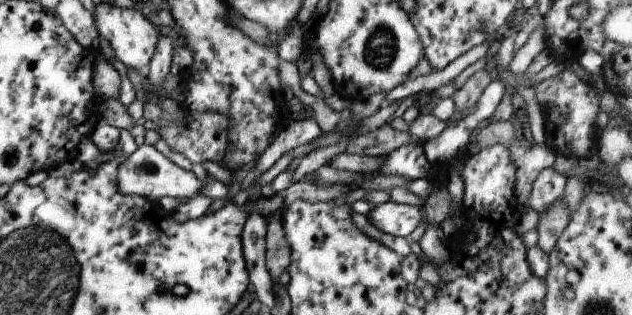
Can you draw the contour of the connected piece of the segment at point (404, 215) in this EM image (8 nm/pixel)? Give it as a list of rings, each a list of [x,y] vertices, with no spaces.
[[[393,201],[371,206],[368,221],[385,234],[409,238],[423,220],[423,207],[399,204]]]

